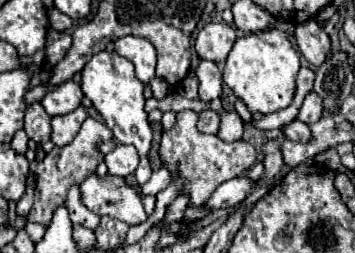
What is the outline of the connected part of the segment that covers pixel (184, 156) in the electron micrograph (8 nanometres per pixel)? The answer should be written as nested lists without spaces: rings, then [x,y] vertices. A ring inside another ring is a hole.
[[[194,111],[176,113],[174,127],[162,133],[162,143],[160,143],[160,157],[168,165],[172,175],[182,173],[186,179],[184,193],[190,195],[190,207],[204,205],[220,183],[244,175],[244,171],[250,169],[256,161],[256,149],[250,143],[246,141],[224,143],[216,135],[198,133],[196,121],[198,121],[198,113]]]

